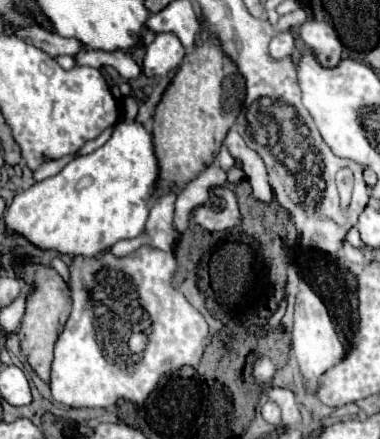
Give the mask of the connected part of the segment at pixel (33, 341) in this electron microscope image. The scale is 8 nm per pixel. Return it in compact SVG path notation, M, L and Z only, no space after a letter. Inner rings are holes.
M27 265L23 269L23 279L33 279L33 283L37 285L35 291L29 295L27 299L27 309L25 309L25 317L21 323L21 331L19 331L19 339L21 339L21 351L25 353L29 365L33 367L33 371L45 381L49 383L49 373L51 373L51 363L53 363L53 345L57 343L57 337L61 335L61 329L65 329L65 321L69 319L71 313L71 293L69 293L69 285L61 279L61 275L51 269L51 267L39 267L39 265Z

